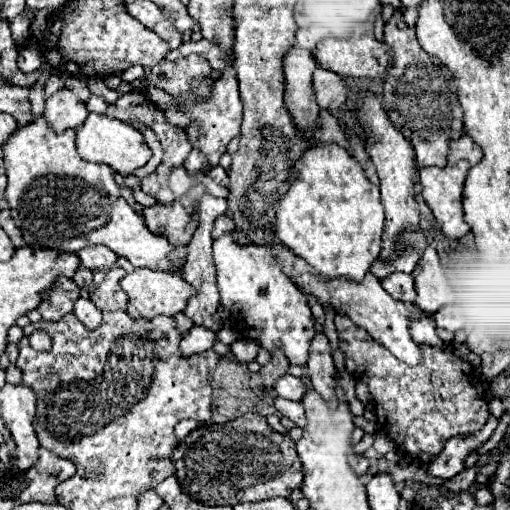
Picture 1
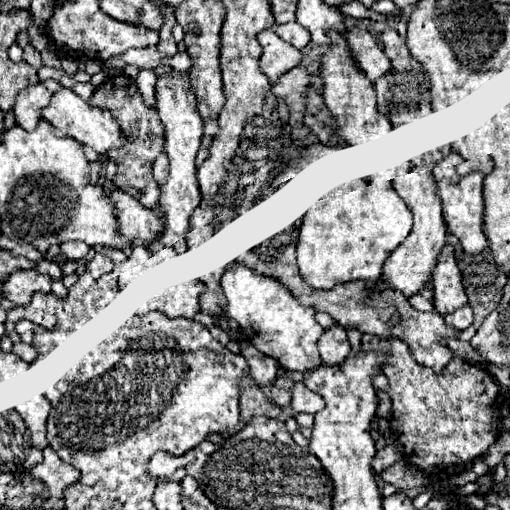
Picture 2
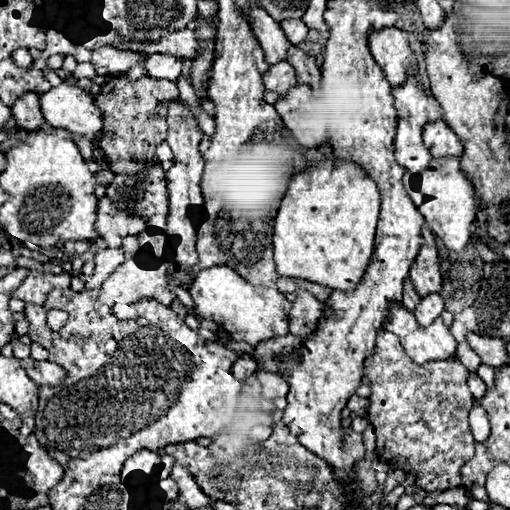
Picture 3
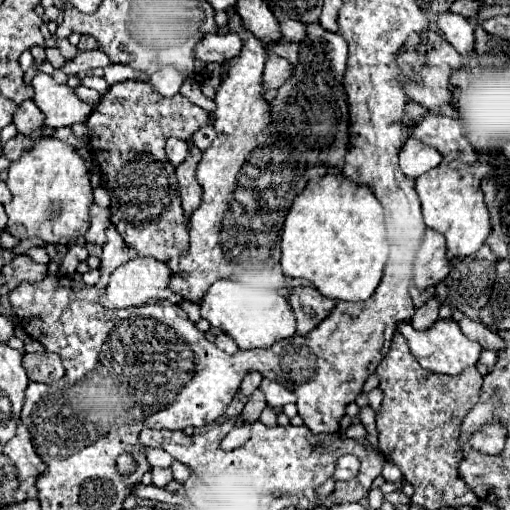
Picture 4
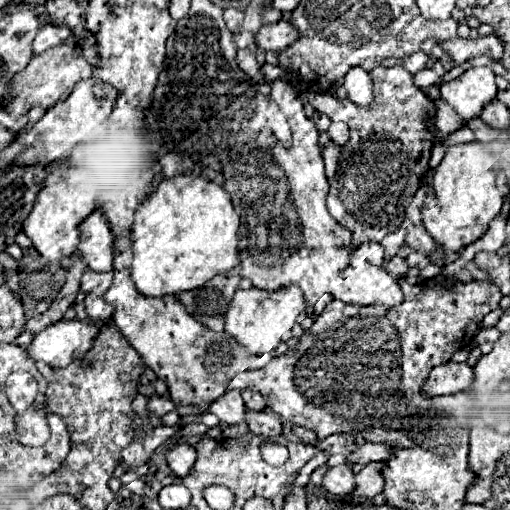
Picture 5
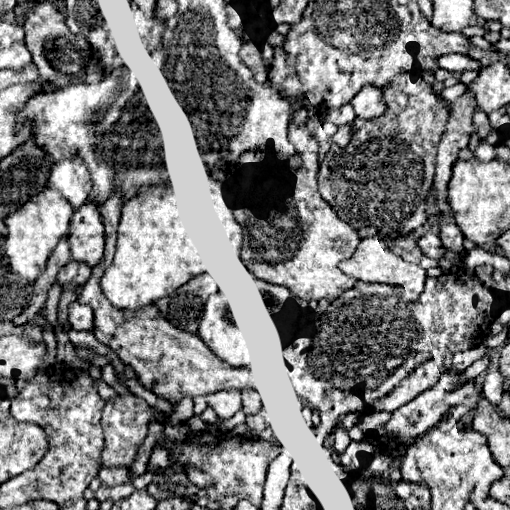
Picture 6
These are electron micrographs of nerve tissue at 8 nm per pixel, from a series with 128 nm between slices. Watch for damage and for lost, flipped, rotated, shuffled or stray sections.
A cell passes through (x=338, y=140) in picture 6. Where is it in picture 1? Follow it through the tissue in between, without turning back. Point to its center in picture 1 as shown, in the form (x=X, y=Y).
(x=179, y=182)

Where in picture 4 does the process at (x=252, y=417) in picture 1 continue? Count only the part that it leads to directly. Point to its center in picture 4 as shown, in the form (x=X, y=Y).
(x=287, y=461)

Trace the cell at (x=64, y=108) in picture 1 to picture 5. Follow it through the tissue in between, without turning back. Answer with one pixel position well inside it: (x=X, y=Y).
(x=495, y=115)

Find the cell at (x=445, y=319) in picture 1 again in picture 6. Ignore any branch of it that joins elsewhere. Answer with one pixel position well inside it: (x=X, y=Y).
(x=79, y=317)

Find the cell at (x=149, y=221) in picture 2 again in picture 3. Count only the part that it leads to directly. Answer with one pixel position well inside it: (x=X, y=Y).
(x=115, y=225)

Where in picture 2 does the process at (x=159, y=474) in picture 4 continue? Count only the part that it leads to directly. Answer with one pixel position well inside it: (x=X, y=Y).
(x=167, y=499)

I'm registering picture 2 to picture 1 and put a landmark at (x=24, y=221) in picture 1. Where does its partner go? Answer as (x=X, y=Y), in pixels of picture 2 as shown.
(x=8, y=216)

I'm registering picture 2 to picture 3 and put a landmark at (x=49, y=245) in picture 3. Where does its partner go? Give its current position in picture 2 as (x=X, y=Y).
(x=42, y=245)

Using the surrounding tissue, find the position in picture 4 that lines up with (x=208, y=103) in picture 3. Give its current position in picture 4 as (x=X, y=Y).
(x=216, y=108)

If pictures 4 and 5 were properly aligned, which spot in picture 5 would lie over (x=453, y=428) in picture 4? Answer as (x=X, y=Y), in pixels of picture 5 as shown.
(x=64, y=421)

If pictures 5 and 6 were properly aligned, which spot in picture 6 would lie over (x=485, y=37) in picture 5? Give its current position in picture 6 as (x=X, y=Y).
(x=495, y=45)

